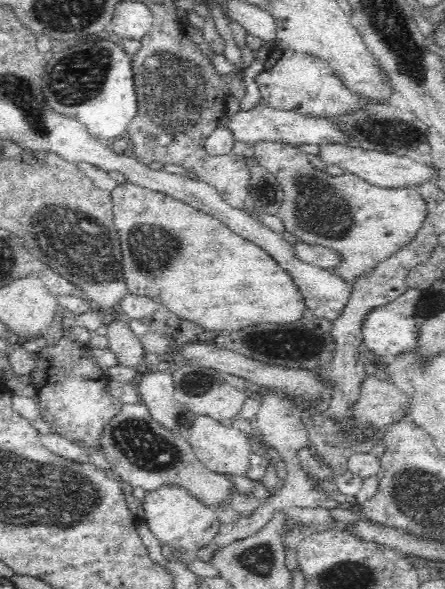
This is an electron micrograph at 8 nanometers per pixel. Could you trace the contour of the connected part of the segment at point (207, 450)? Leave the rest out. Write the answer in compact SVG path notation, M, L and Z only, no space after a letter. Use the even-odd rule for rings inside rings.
M196 414L186 438L196 453L196 458L205 468L226 476L246 476L249 462L248 454L255 448L246 435L229 422L220 422L211 416Z

